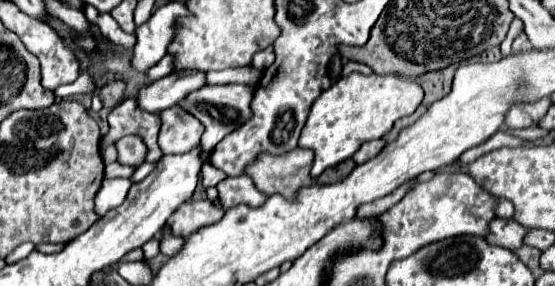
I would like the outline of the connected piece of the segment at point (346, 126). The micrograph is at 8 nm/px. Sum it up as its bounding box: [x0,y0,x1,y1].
[299,73,425,179]

